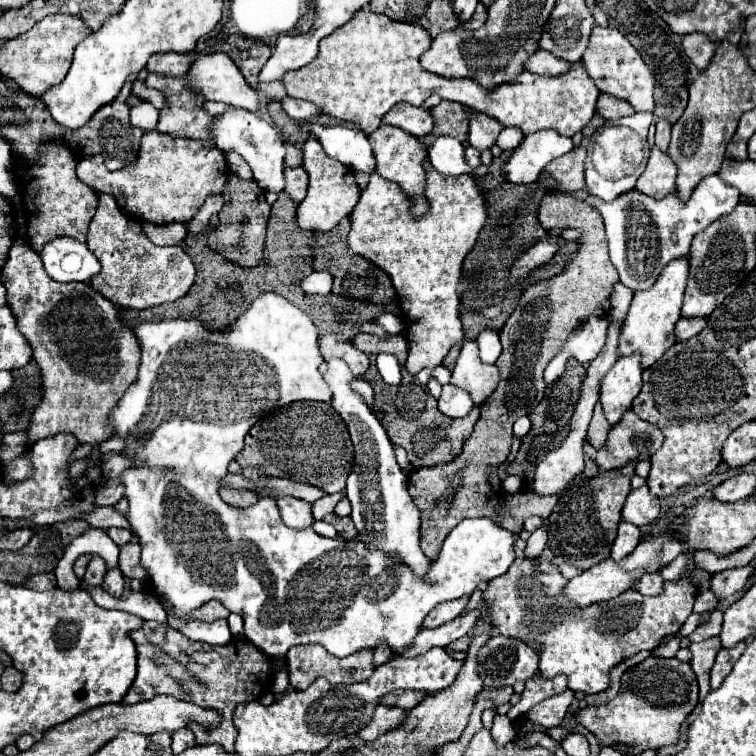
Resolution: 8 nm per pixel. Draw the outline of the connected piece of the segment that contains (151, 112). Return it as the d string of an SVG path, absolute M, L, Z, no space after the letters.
M140 102L138 106L130 108L130 120L132 120L132 126L138 126L146 132L154 130L158 122L158 110L150 106L150 102Z

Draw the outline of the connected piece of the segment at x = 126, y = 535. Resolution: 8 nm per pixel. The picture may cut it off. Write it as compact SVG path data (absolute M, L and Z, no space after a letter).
M110 528L110 530L108 530L108 536L110 536L118 546L124 546L124 544L128 544L128 542L132 540L130 530L124 530L124 528Z

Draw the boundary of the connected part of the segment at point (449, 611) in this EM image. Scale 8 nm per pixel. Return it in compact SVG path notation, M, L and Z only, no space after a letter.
M468 598L438 604L434 610L430 610L426 620L422 622L422 628L438 628L438 626L454 620L458 614L462 614L466 610L466 604L468 604Z

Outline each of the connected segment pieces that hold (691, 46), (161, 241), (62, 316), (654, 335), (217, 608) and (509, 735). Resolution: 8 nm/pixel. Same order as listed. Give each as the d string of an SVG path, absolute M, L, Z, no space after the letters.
M698 32L686 34L682 46L684 46L686 56L692 60L692 64L698 70L704 70L712 62L712 56L714 56L714 50L716 50L716 44L706 40L706 36L698 34Z
M142 222L142 230L158 246L180 244L184 240L184 236L186 236L186 224L180 224L180 222L166 224L166 226L156 226L152 222Z
M22 240L12 244L2 276L6 278L8 304L16 316L18 330L30 342L34 360L42 370L44 398L30 420L30 444L68 432L98 450L98 444L114 436L114 428L108 424L112 408L138 378L140 344L136 336L118 326L114 304L90 284L60 284L52 280L40 256Z
M678 258L662 270L662 278L658 278L658 282L650 290L634 294L632 304L628 308L628 316L620 330L618 356L630 356L634 352L640 352L642 356L640 364L646 370L654 366L664 356L664 352L676 342L674 326L680 320L686 274L688 274L688 258Z
M210 600L208 604L204 604L202 608L194 610L194 614L190 614L192 620L204 620L204 622L214 622L214 620L220 620L220 618L228 618L228 610L220 604L220 602L214 602Z
M496 714L492 730L496 730L496 744L498 746L506 746L516 736L516 728L514 728L514 724L512 724L512 720L508 716Z

